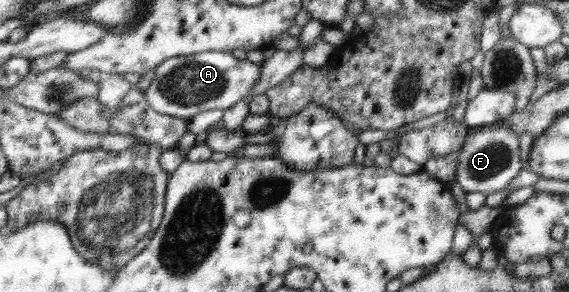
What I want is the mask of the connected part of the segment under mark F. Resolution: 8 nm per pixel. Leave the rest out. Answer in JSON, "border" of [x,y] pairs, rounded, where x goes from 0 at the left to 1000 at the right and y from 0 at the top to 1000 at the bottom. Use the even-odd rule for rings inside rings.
{"border":[[[882,425],[851,428],[849,435],[828,435],[815,493],[807,507],[807,548],[801,575],[801,616],[798,630],[817,661],[849,661],[863,668],[880,661],[919,575],[914,531],[914,476],[905,449]]]}

